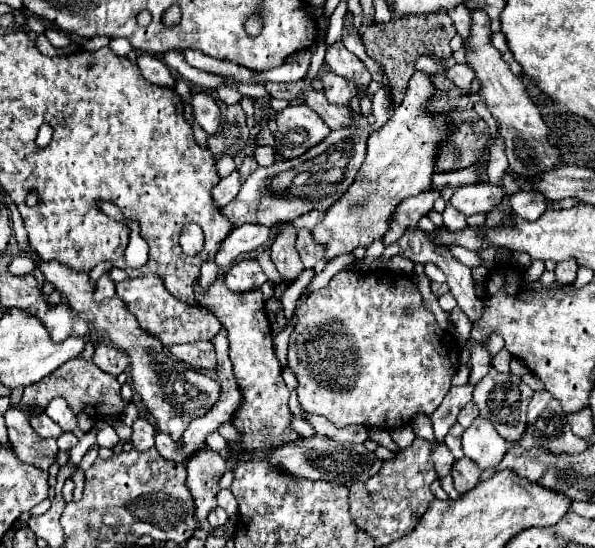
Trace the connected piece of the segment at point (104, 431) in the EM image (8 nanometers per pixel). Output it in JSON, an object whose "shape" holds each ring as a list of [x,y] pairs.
{"shape":[[[97,420],[95,422],[95,432],[97,432],[97,444],[105,446],[105,448],[113,448],[119,442],[119,436],[115,432],[115,428],[111,424],[107,424],[105,420]]]}

